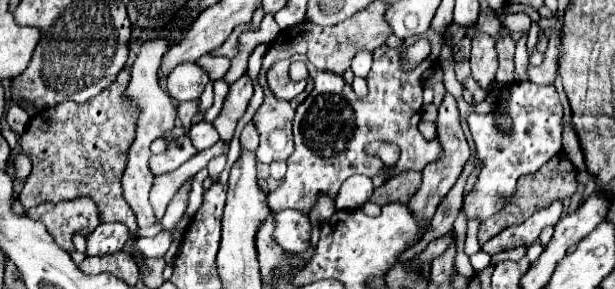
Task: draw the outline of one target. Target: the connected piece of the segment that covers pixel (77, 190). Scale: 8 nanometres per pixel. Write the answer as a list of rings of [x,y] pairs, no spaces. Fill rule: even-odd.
[[[124,68],[110,88],[84,104],[62,102],[54,108],[44,108],[36,118],[30,118],[30,124],[20,138],[20,146],[32,160],[32,172],[20,192],[20,200],[28,210],[42,202],[74,200],[80,196],[92,198],[98,206],[100,222],[118,220],[128,226],[130,240],[126,240],[124,252],[132,254],[132,258],[142,264],[146,256],[136,248],[138,224],[122,196],[126,152],[134,142],[138,122],[138,106],[126,96],[126,84],[130,84],[130,68]]]

